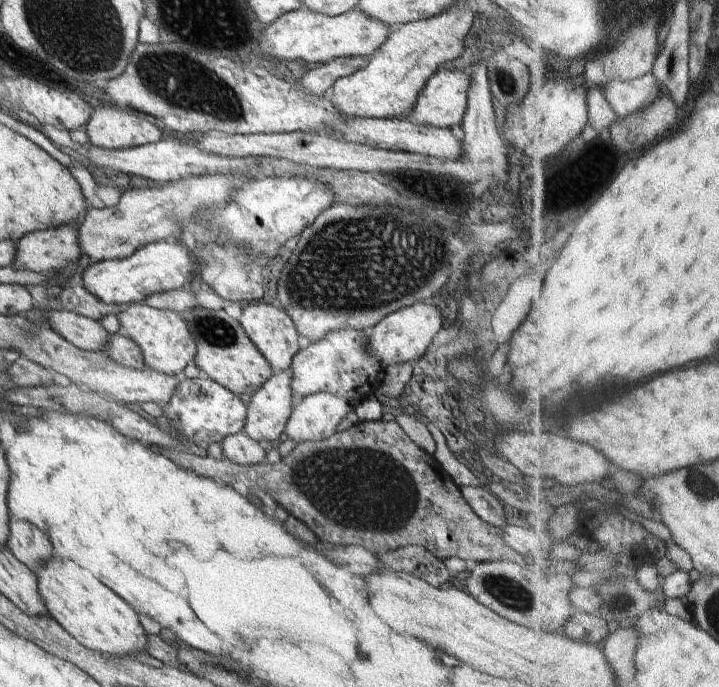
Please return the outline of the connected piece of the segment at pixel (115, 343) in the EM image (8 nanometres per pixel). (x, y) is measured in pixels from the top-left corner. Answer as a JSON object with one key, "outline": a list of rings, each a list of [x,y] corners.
{"outline":[[[120,331],[110,335],[107,350],[103,350],[103,352],[108,354],[110,360],[114,360],[114,362],[118,362],[118,364],[122,364],[126,368],[143,370],[148,367],[148,364],[144,362],[140,346]]]}

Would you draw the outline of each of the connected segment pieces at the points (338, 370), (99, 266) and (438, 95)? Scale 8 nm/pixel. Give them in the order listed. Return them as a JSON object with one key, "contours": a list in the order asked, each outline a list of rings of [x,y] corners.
{"contours":[[[[345,327],[342,330],[332,330],[322,340],[312,342],[302,350],[299,349],[290,368],[292,368],[290,388],[296,400],[316,392],[330,392],[336,396],[344,396],[354,407],[364,398],[378,393],[384,374],[380,360],[374,358],[374,354],[370,354],[368,350],[366,329],[354,330]]],[[[148,243],[136,249],[128,258],[90,262],[82,274],[82,286],[98,300],[109,305],[142,303],[153,294],[186,286],[193,278],[190,264],[194,257],[196,256],[184,244]]],[[[451,66],[440,68],[421,90],[410,116],[414,120],[432,127],[451,129],[455,124],[460,125],[466,112],[470,85],[471,76],[466,73],[466,70],[459,70]]]]}

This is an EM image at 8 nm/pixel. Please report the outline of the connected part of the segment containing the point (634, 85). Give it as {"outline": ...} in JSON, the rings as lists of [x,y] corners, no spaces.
{"outline":[[[652,72],[629,81],[612,79],[602,88],[613,109],[620,116],[625,117],[656,100],[660,96],[663,86],[661,80]]]}

